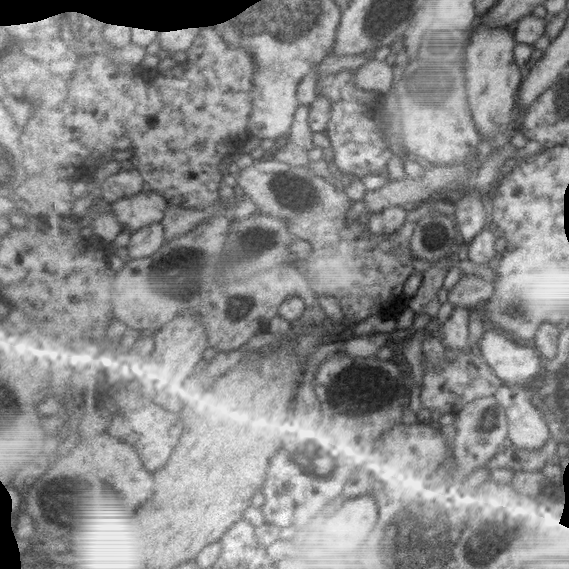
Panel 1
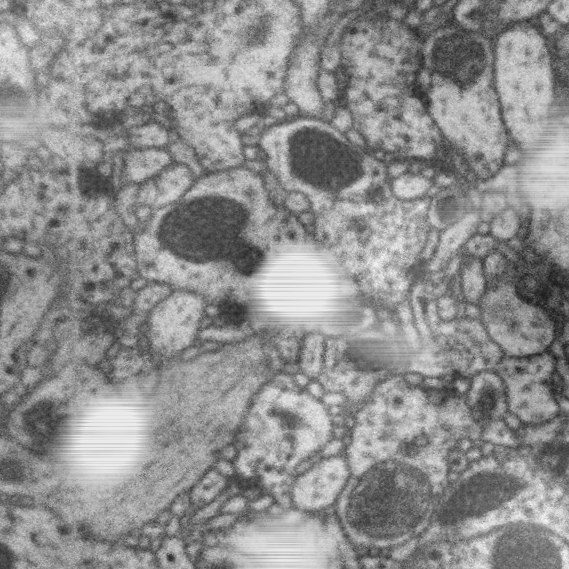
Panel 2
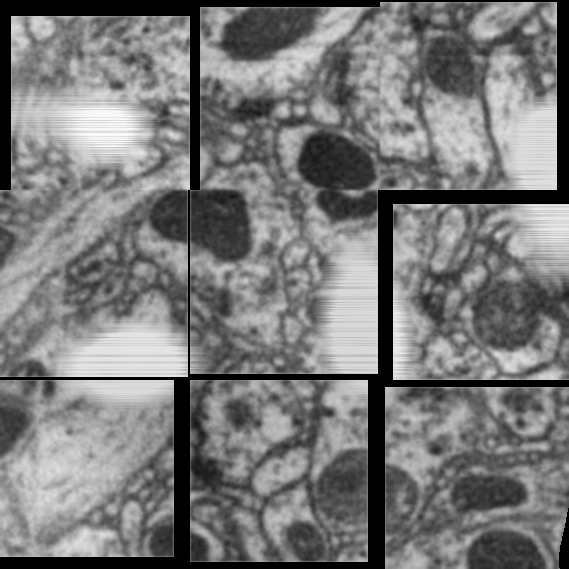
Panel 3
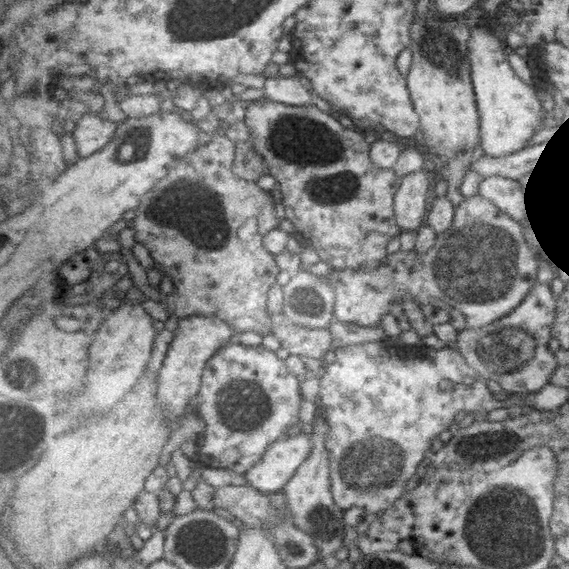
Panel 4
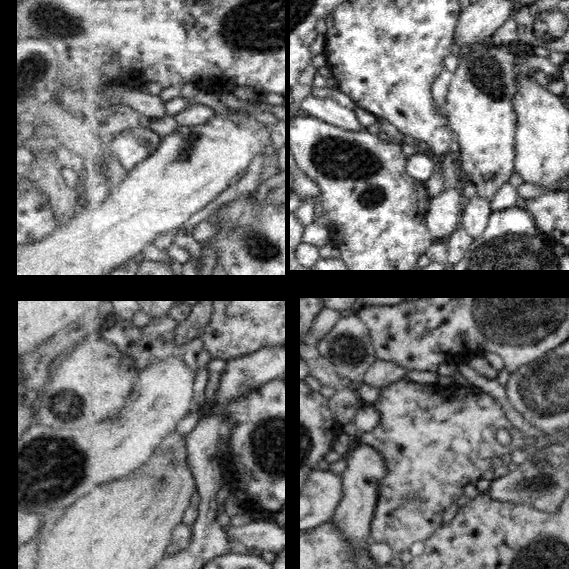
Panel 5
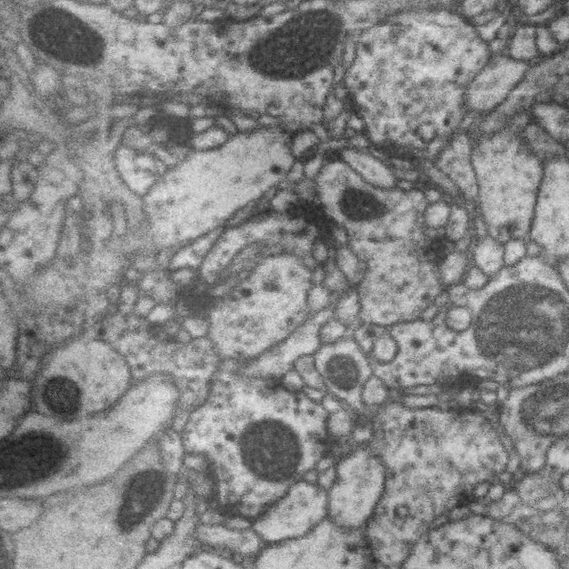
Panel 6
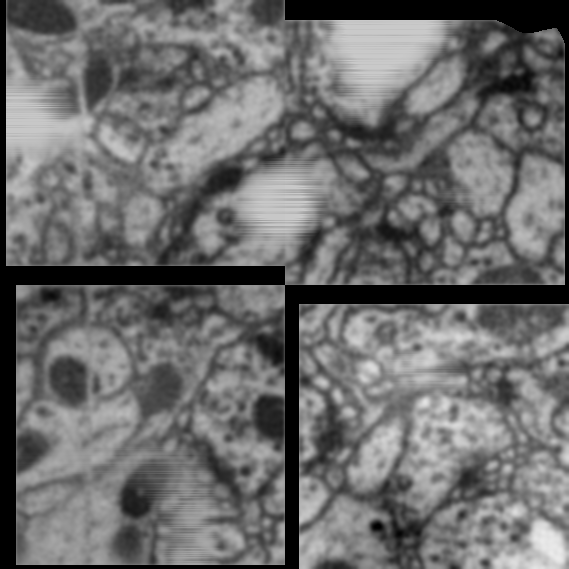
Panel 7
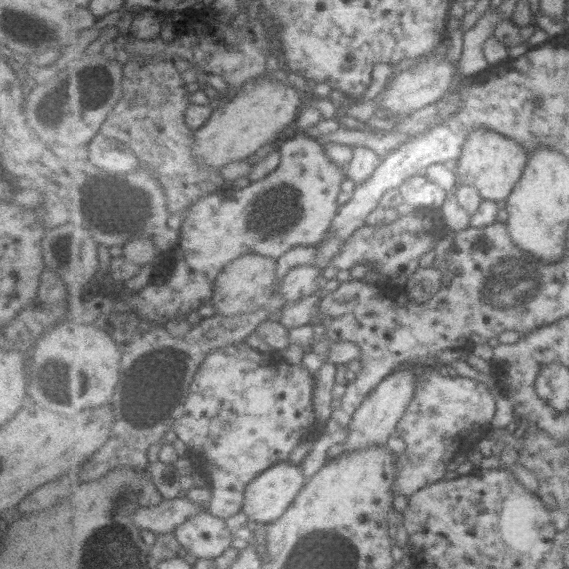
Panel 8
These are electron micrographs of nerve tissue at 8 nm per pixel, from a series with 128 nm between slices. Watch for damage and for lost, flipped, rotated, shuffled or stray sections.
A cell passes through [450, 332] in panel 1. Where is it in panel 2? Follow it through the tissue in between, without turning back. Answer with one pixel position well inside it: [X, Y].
[474, 284]

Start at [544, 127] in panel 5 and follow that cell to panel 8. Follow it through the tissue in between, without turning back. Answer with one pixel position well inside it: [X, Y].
[540, 210]

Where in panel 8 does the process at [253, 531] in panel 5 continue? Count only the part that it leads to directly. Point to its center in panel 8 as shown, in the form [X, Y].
[171, 514]

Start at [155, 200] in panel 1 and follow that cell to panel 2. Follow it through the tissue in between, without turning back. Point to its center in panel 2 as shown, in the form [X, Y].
[141, 164]

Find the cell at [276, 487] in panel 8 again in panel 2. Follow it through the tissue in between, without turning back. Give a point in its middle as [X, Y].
[319, 487]

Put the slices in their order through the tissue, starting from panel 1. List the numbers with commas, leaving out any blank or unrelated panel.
1, 2, 3, 4, 5, 6, 7, 8

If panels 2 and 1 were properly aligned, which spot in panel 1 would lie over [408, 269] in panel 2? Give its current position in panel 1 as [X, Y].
[395, 299]

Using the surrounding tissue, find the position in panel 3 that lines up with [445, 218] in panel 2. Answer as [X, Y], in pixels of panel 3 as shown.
[451, 233]

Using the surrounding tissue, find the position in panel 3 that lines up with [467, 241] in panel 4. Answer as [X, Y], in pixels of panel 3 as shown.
[499, 288]

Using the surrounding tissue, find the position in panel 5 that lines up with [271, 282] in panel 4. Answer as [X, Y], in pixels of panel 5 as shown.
[314, 321]

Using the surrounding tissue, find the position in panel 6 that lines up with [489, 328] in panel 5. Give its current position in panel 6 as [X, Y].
[489, 352]

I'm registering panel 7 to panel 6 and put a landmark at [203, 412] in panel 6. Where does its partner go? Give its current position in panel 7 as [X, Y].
[208, 388]

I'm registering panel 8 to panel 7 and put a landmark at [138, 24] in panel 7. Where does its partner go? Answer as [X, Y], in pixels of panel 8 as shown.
[132, 43]

